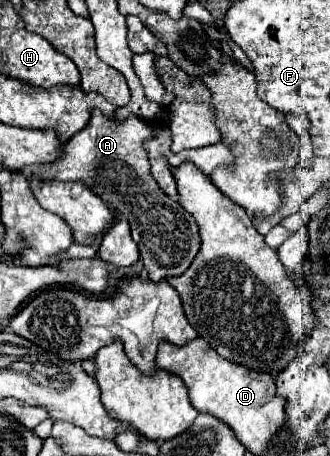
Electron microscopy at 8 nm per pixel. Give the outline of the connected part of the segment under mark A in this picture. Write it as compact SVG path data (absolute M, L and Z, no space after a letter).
M94 110L90 122L82 132L62 148L60 160L44 166L32 176L40 180L78 180L84 182L96 196L112 204L120 216L124 216L132 228L132 238L140 248L140 256L148 278L160 282L170 276L180 276L188 270L194 256L200 250L200 236L194 218L172 198L168 198L150 176L148 152L142 142L152 136L152 128L136 116L126 120L106 120L102 112Z

